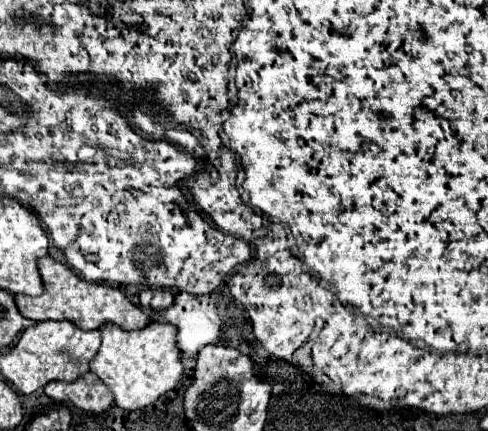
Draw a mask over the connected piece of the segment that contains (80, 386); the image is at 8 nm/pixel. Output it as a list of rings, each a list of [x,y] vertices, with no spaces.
[[[85,373],[73,383],[51,383],[45,393],[55,403],[71,403],[85,413],[105,413],[113,405],[113,393],[95,373]]]

